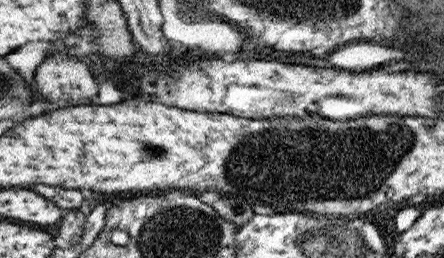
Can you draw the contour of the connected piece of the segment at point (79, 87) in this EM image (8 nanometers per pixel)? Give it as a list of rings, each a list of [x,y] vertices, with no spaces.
[[[59,52],[38,66],[39,90],[51,102],[63,102],[63,108],[86,102],[99,96],[99,82],[80,56]]]

